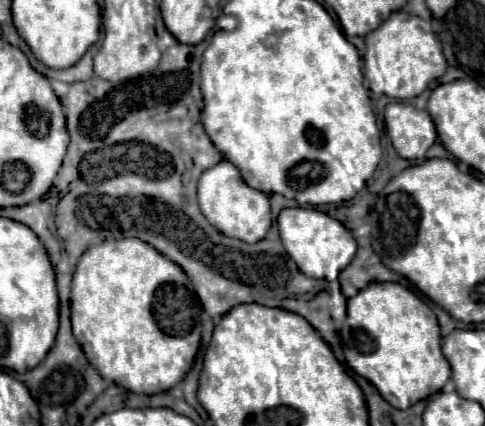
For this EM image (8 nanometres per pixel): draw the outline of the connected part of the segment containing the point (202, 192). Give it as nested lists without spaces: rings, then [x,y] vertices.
[[[222,160],[216,166],[208,168],[200,180],[198,180],[198,204],[206,220],[220,230],[226,236],[238,238],[242,242],[258,242],[266,236],[270,230],[272,218],[270,218],[270,200],[264,192],[250,188],[242,176],[240,170],[228,162]]]

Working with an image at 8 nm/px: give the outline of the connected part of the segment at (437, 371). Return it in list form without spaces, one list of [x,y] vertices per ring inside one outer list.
[[[372,282],[347,302],[346,324],[354,332],[354,346],[346,350],[348,366],[370,380],[382,398],[398,410],[436,394],[450,378],[450,366],[440,350],[436,314],[414,292],[396,282]]]

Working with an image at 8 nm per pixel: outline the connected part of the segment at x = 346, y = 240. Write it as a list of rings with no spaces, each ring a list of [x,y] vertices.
[[[286,208],[278,216],[282,244],[288,256],[298,264],[300,272],[310,278],[336,280],[338,274],[350,264],[356,254],[356,240],[338,220],[314,208]]]

